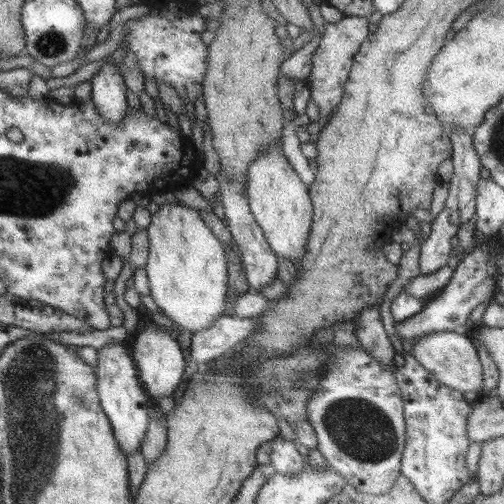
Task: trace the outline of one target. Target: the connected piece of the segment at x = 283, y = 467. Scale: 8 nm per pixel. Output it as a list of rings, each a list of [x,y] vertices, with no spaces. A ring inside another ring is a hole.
[[[279,435],[271,441],[271,465],[276,473],[284,476],[298,476],[306,467],[306,458],[296,449],[295,441],[289,441]]]

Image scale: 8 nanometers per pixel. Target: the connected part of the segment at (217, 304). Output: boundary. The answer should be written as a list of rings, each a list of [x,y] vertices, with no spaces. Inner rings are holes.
[[[180,201],[162,204],[160,210],[152,215],[149,236],[149,258],[145,264],[149,278],[149,295],[162,310],[161,314],[173,320],[181,330],[192,334],[210,328],[220,316],[225,314],[228,288],[228,264],[223,242],[202,220],[196,208],[183,205]]]

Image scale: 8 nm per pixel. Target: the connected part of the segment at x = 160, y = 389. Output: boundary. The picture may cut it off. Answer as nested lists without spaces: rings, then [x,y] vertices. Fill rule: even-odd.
[[[145,329],[136,336],[134,344],[130,345],[131,357],[134,359],[139,379],[154,404],[159,404],[165,396],[171,396],[180,382],[182,374],[186,370],[186,358],[184,350],[177,339],[171,337],[166,331],[158,329]]]

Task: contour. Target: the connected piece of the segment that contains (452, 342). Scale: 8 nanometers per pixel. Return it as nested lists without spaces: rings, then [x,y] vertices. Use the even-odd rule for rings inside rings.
[[[448,330],[433,332],[422,338],[417,338],[413,342],[413,351],[416,360],[424,368],[428,369],[444,386],[459,390],[460,392],[483,393],[484,375],[483,366],[479,359],[477,344],[474,339],[467,334],[458,334]]]

